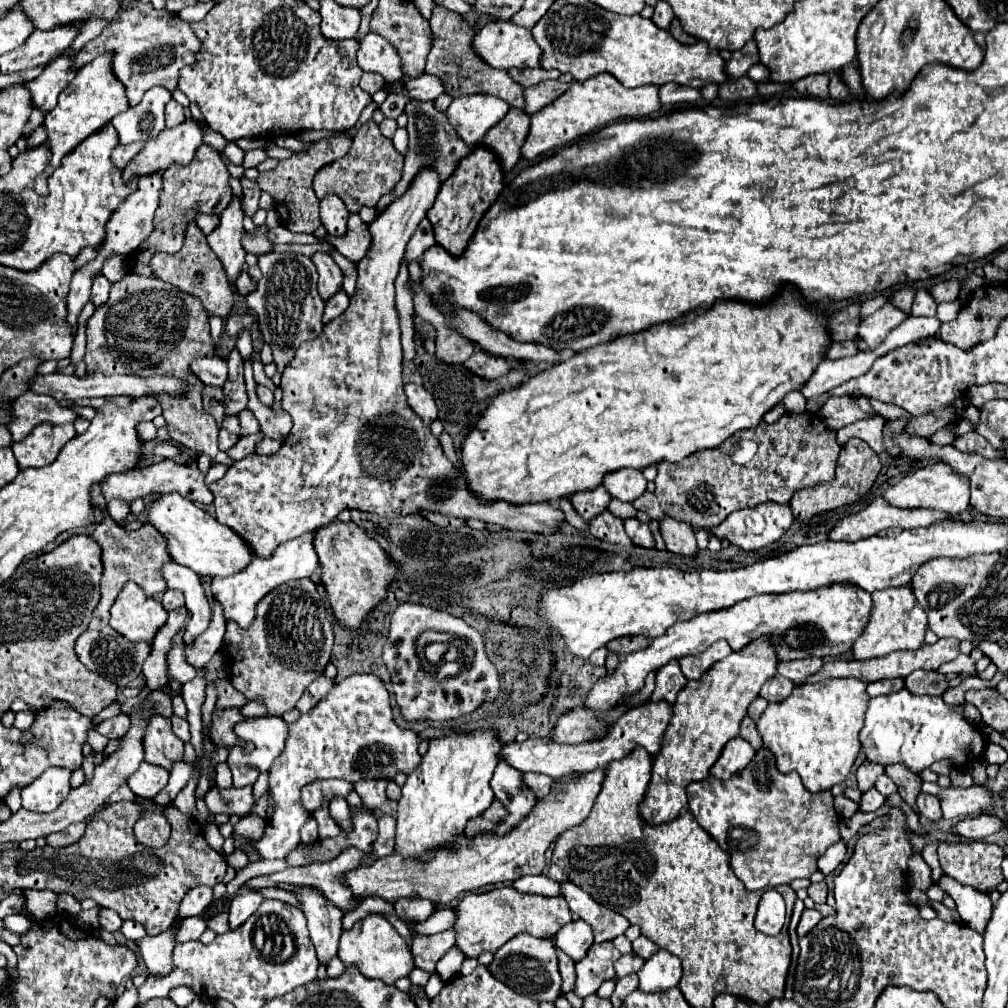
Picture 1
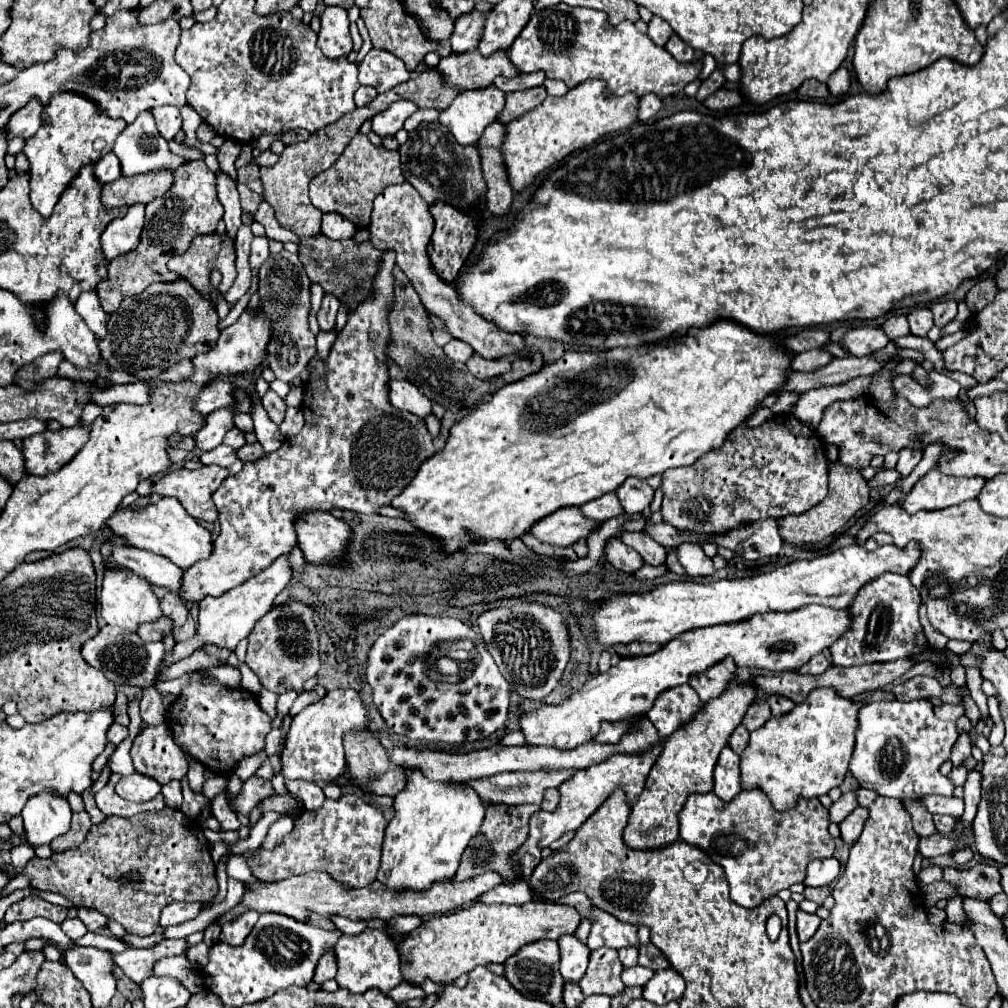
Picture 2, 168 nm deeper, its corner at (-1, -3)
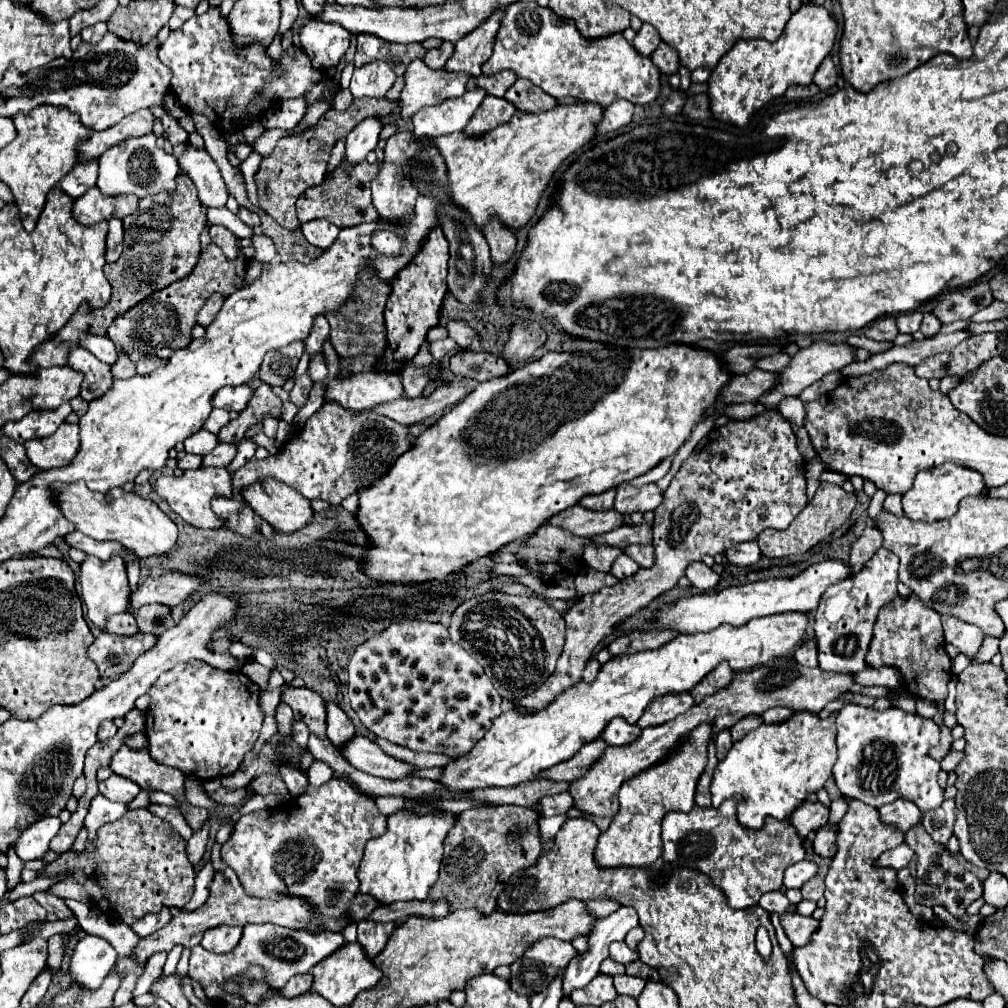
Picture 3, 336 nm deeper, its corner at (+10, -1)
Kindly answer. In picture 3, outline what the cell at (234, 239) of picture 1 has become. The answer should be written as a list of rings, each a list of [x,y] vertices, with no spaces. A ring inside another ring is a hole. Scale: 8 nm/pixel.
[[[188,144],[188,148],[180,154],[178,162],[182,174],[190,176],[190,180],[198,188],[198,196],[204,206],[222,208],[226,204],[228,200],[226,184],[222,180],[220,168],[216,166],[216,162],[210,158],[206,150]]]

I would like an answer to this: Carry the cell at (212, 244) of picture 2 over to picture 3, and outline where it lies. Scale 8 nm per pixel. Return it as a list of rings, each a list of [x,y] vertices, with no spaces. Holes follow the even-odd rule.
[[[212,224],[210,234],[212,234],[212,242],[218,244],[224,250],[226,258],[236,258],[238,256],[238,238],[228,228]]]

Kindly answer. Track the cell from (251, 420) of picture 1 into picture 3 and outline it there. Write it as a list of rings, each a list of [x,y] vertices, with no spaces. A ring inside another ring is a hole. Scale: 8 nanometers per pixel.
[[[214,408],[214,410],[212,410],[212,414],[208,416],[208,420],[202,424],[202,428],[204,428],[204,430],[208,430],[208,432],[212,432],[212,434],[218,434],[218,432],[220,432],[220,428],[222,428],[222,426],[226,426],[228,422],[230,422],[228,412],[224,412],[224,410],[220,410],[220,408]]]

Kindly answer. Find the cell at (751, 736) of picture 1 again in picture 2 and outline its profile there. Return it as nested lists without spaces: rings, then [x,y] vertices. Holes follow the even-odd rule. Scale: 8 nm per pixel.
[[[741,724],[741,726],[737,726],[737,730],[733,732],[733,736],[729,738],[729,746],[731,746],[737,754],[741,754],[741,752],[747,748],[747,744],[749,744],[749,730]]]

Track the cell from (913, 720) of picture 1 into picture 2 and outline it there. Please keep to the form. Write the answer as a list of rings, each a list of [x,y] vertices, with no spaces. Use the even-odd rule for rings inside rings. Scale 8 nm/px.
[[[929,700],[869,702],[859,710],[857,744],[849,770],[863,788],[875,790],[881,796],[897,800],[923,798],[931,792],[949,796],[955,786],[948,777],[939,774],[939,766],[949,760],[957,738],[957,726],[939,720]]]

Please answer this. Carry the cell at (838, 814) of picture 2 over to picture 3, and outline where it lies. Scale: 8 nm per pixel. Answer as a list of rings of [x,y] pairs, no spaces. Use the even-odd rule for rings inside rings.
[[[804,802],[792,816],[790,824],[796,828],[800,838],[806,838],[808,832],[820,830],[828,822],[828,808],[824,808],[820,802]]]

